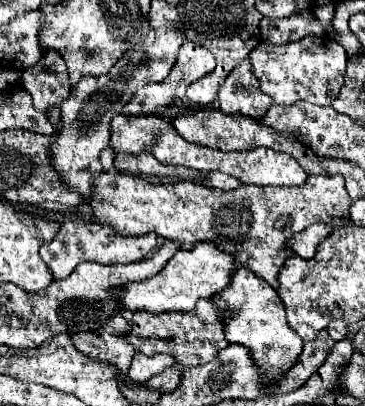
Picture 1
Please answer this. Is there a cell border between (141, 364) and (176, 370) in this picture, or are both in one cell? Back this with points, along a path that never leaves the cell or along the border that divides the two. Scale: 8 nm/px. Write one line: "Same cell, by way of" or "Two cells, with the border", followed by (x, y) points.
Two cells, with the border (139, 384), (146, 382), (147, 379), (153, 378), (156, 374), (163, 372), (164, 370), (166, 370), (168, 366), (171, 366), (175, 363)

